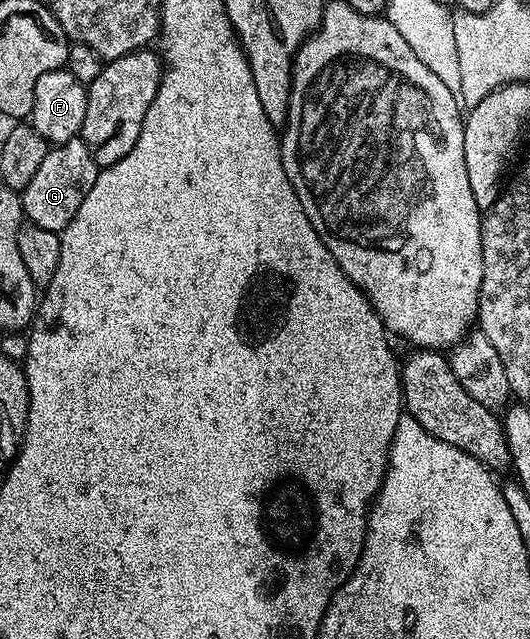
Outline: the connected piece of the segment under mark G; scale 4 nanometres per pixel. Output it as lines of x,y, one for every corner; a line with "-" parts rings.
79,138
52,145
35,178
31,178
31,182
27,182
25,189
19,193
24,219
35,226
43,226
43,230
60,234
71,218
75,218
75,210
83,206
83,198
87,198
91,186
95,186
98,171
95,158
91,158
91,150
87,150

